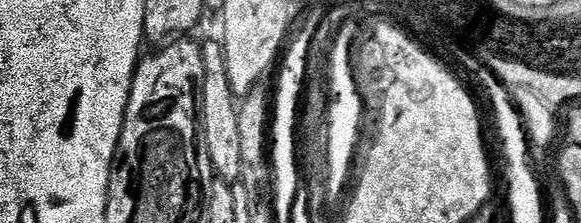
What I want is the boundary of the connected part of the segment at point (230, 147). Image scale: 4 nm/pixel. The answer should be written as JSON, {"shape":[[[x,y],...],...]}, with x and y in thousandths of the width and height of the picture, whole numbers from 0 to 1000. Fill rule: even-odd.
{"shape":[[[351,188],[346,242],[353,269],[353,368],[343,404],[346,538],[343,574],[349,601],[349,650],[360,664],[360,722],[372,789],[396,821],[415,812],[418,767],[418,637],[411,587],[411,453],[398,408],[398,354],[391,354],[391,283],[382,188]]]}

